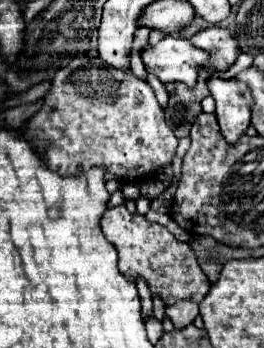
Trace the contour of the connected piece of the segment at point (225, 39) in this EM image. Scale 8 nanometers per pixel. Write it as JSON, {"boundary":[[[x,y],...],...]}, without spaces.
{"boundary":[[[218,26],[200,30],[190,38],[190,42],[200,50],[210,52],[210,62],[206,62],[206,68],[214,70],[228,70],[240,52],[236,46],[236,38],[228,30]]]}

